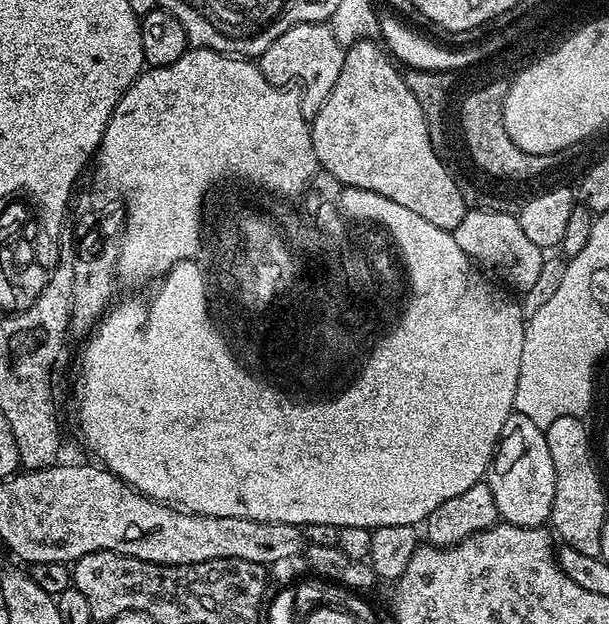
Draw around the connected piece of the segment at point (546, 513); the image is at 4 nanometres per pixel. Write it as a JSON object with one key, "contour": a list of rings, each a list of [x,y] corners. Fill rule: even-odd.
{"contour":[[[515,411],[510,413],[504,422],[502,435],[498,437],[498,447],[490,461],[488,483],[492,490],[492,498],[496,498],[498,515],[505,523],[536,528],[549,521],[554,497],[554,463],[548,450],[545,431],[538,428],[536,422],[532,422],[532,418],[524,418],[524,414]]]}

